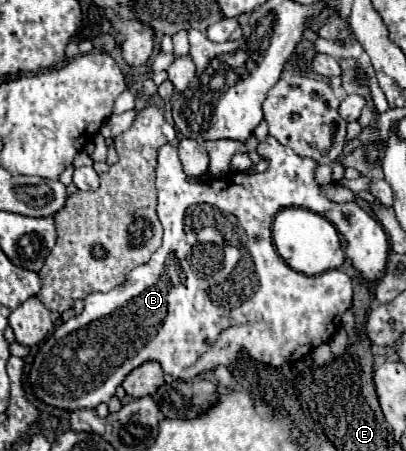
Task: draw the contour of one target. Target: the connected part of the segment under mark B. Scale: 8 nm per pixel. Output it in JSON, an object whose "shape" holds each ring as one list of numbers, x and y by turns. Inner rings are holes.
{"shape":[[272,136,258,146,258,154,268,162,270,168,264,174,228,172,224,178,200,182,190,180,182,172,178,148,174,144,166,144,158,150,156,190,158,218,164,226,162,246,146,264,134,268,122,286,116,286,106,294,88,294,84,298,84,312,60,324,46,338,46,342,38,348,28,372,30,390,38,400,62,410,92,410,98,404,108,402,122,380,144,362,158,362,164,374,176,380,190,380,196,374,214,368,206,366,214,364,212,360,206,360,206,352,212,350,218,336,226,328,238,328,240,348,246,350,252,360,272,368,282,368,290,362,290,358,304,358,338,332,342,314,352,306,352,278,342,270,328,270,316,276,306,276,292,270,274,248,270,230,274,216,288,206,308,208,326,216,348,242,352,264,364,278,380,278,384,274,388,258,386,232,382,224,368,216,356,202,332,204,328,198,324,198,314,180,314,160,296,156]]}

